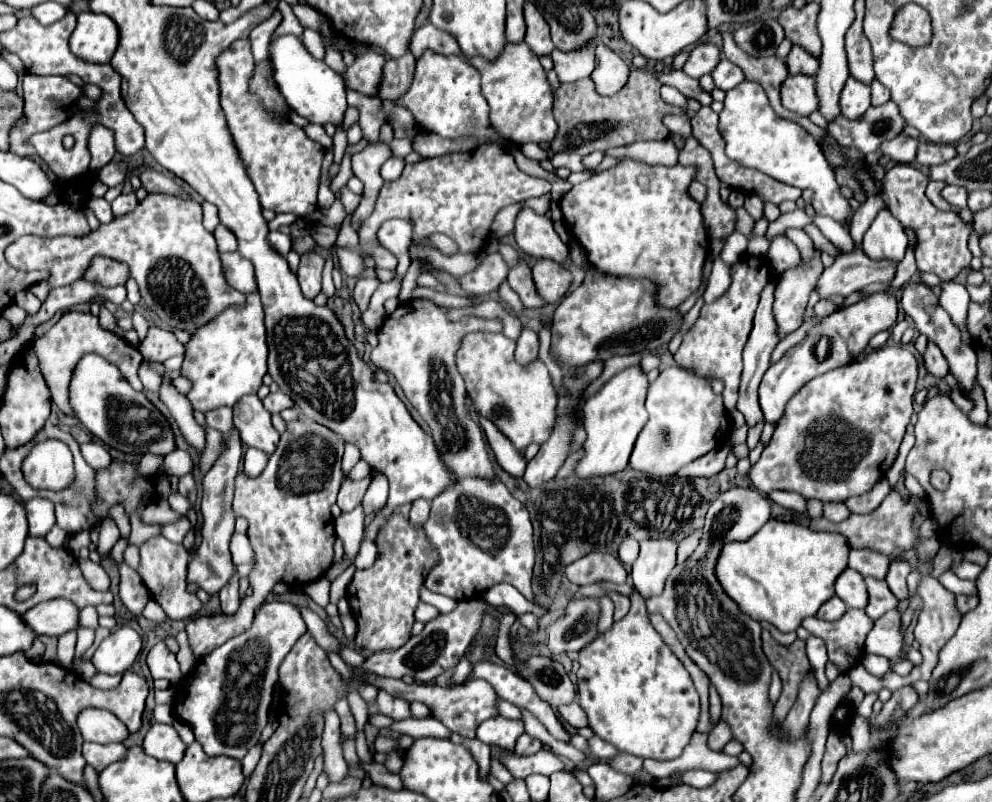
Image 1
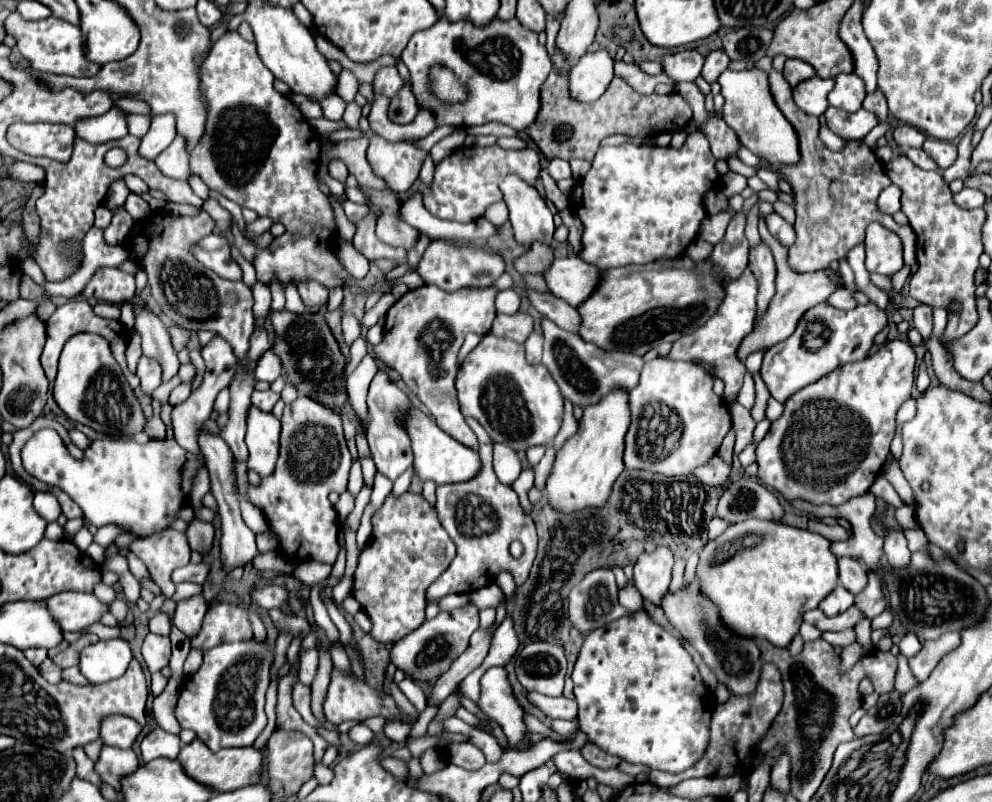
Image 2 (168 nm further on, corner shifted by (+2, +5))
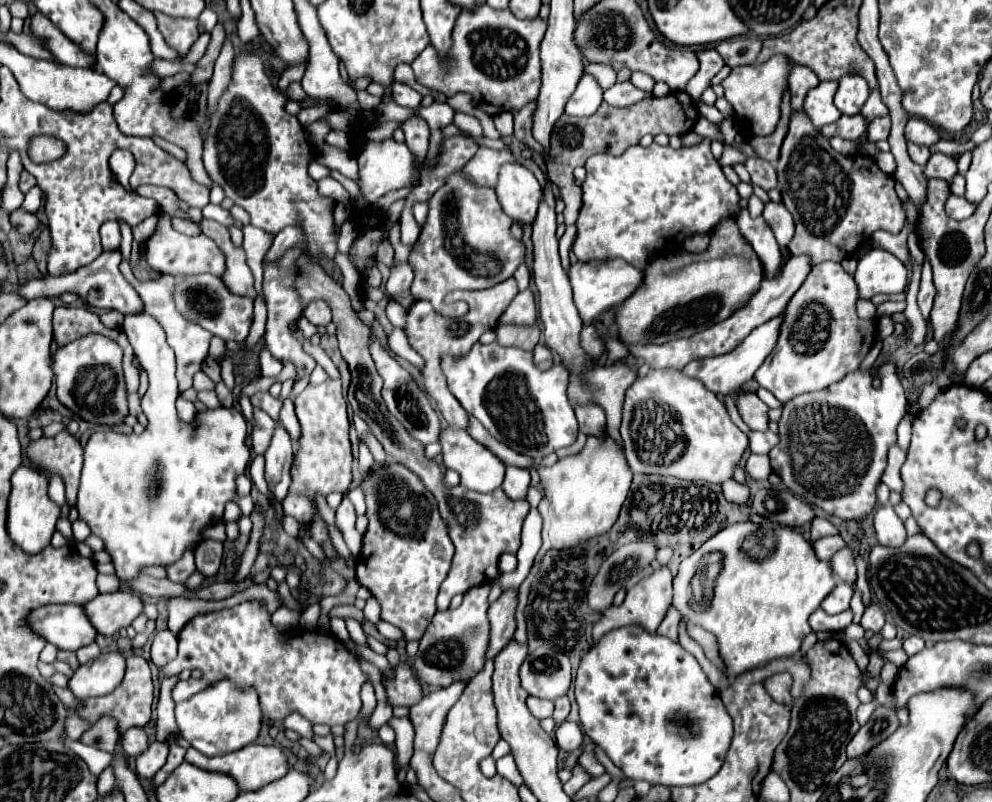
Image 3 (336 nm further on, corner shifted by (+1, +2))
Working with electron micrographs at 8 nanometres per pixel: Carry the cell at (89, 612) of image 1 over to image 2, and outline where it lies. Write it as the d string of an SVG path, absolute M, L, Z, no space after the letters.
M99 583L93 593L95 593L95 597L97 597L101 603L109 603L111 599L117 597L115 591L113 591L113 587L109 587L109 585L105 585L105 583Z

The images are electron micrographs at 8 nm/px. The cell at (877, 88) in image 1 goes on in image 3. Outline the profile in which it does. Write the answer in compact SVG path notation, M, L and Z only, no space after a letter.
M888 116L876 118L876 120L870 124L870 130L868 130L870 142L886 140L886 138L888 138L888 132L890 132L890 118L888 118Z

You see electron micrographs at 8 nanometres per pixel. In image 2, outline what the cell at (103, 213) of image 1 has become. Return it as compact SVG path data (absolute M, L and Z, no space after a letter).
M99 205L95 209L95 225L101 227L101 229L105 229L109 225L109 219L111 219L111 211L105 205Z

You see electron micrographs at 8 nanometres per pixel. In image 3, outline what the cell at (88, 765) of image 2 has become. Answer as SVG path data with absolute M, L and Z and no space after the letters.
M68 716L66 720L68 720L68 722L66 722L66 734L68 734L70 738L82 738L82 734L92 728L92 724L80 720L78 716Z

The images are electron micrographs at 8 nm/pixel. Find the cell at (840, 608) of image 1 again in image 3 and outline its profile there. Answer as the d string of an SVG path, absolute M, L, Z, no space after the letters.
M840 582L834 586L834 590L822 600L822 610L826 610L828 614L838 614L842 610L850 608L850 598L852 598L854 588L848 586L846 582Z

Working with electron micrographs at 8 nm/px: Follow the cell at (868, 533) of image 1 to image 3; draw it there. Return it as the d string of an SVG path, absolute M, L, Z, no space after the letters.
M814 518L812 520L812 526L810 526L810 536L812 540L818 540L822 536L832 536L832 534L838 534L836 526L832 526L826 518Z

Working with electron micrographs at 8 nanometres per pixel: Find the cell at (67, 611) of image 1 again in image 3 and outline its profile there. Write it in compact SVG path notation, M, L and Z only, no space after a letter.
M118 590L112 594L100 594L98 598L90 600L86 612L90 614L90 622L98 626L98 634L112 636L120 628L128 628L136 616L142 614L144 602L138 594Z

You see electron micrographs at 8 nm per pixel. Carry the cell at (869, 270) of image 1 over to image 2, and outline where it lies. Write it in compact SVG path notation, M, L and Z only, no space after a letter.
M759 217L759 233L763 243L771 249L775 263L777 263L777 293L773 297L773 303L769 305L769 311L755 323L753 331L743 339L741 347L739 347L739 359L745 361L745 357L757 349L765 349L765 347L773 347L779 341L785 341L793 329L797 327L797 323L801 321L801 317L815 305L827 301L827 297L837 291L841 285L837 281L837 273L831 269L823 269L823 271L813 271L813 273L795 273L789 269L789 265L785 263L787 257L787 249L779 247L779 243L775 241L773 235L769 235L765 219Z

